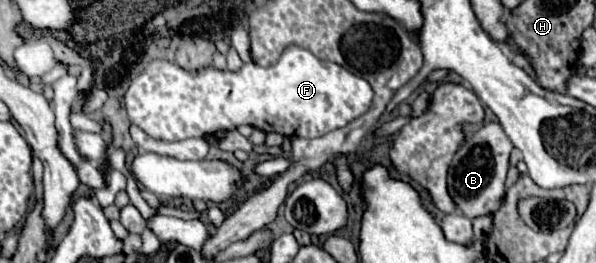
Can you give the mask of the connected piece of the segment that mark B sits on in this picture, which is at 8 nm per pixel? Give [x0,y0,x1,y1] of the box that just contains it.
[447,123,513,219]

